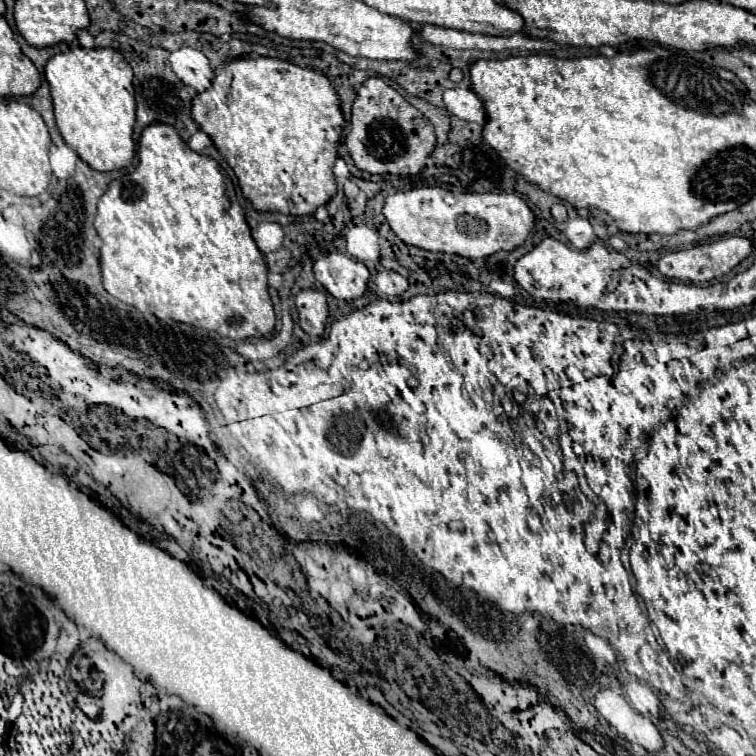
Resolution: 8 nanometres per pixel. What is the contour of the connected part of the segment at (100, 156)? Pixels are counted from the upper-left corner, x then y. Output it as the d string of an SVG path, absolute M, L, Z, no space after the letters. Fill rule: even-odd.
M71 46L49 58L45 66L57 128L83 162L95 170L127 168L135 156L135 92L133 70L125 56L113 48L81 48Z

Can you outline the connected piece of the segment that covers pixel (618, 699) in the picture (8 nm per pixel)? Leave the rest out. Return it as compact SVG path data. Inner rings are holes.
M599 690L595 694L597 712L629 742L643 746L649 752L657 752L663 748L663 740L655 724L641 716L621 694L611 690Z

